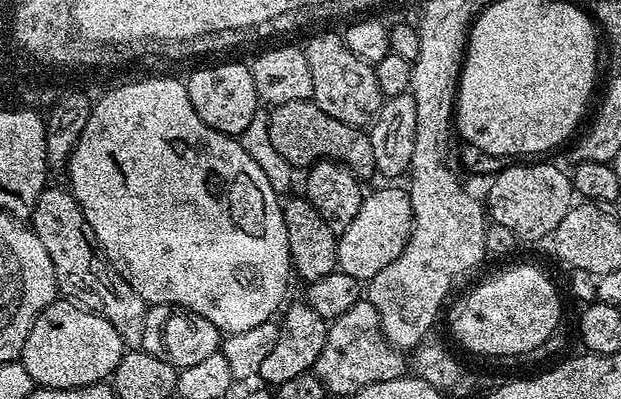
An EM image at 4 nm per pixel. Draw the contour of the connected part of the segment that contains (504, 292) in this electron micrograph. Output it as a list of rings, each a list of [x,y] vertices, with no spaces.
[[[517,264],[482,284],[477,284],[465,300],[452,301],[453,309],[449,312],[449,328],[453,336],[469,352],[477,356],[522,356],[528,357],[531,350],[543,346],[553,332],[558,331],[557,323],[561,320],[561,296],[557,288],[533,264]]]

